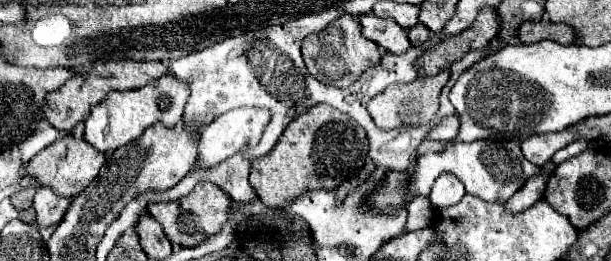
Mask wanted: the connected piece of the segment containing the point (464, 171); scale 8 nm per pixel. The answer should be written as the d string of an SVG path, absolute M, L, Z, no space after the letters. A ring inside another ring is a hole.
M476 140L476 142L450 142L442 152L426 152L422 156L416 158L416 168L406 176L402 172L394 172L394 170L386 170L386 178L384 182L366 198L366 204L370 208L374 208L380 214L398 214L404 206L408 206L416 196L429 196L433 182L442 172L452 172L454 176L458 176L458 180L466 186L468 194L474 194L486 202L506 202L516 190L520 190L526 182L526 178L530 178L530 174L538 174L540 168L532 166L532 162L528 162L518 146L518 142L512 140Z

